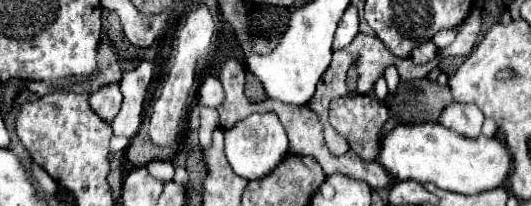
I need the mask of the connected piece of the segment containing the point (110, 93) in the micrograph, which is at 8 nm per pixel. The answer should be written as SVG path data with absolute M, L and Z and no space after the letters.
M104 83L98 91L90 95L90 107L104 119L112 121L122 105L122 93L118 83Z

